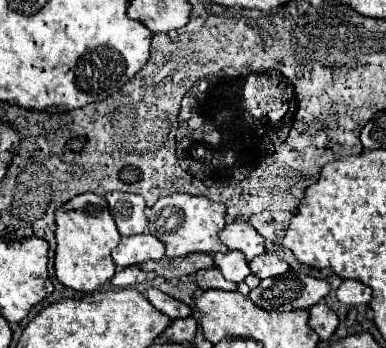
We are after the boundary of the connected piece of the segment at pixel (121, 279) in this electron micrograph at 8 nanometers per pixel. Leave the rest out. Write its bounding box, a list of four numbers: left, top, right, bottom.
[111,267,155,289]

